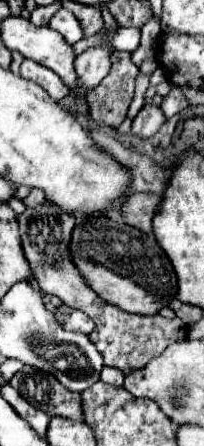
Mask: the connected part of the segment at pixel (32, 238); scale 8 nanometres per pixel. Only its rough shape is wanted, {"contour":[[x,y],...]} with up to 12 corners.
{"contour":[[44,202],[18,216],[42,292],[84,310],[106,366],[144,368],[188,326],[102,302],[68,254],[76,220]]}

